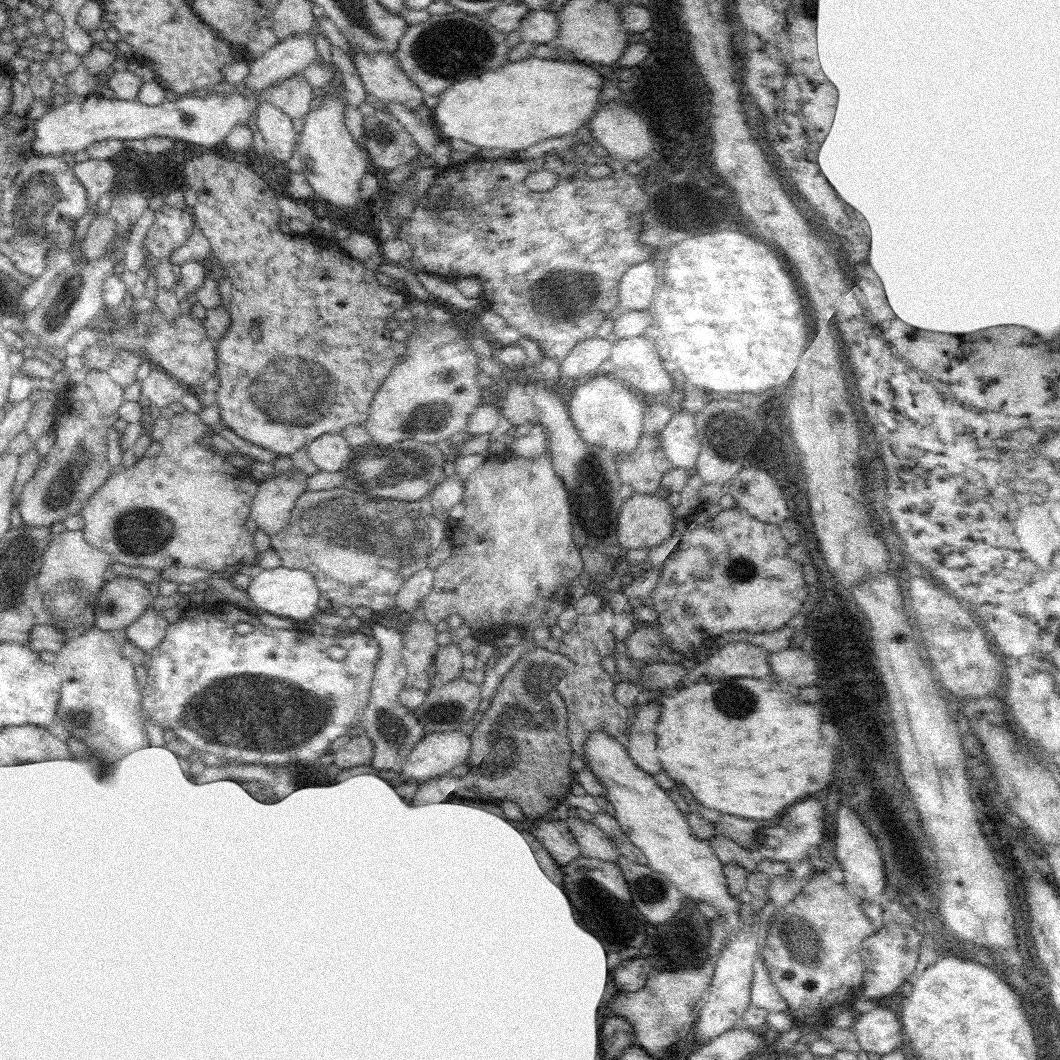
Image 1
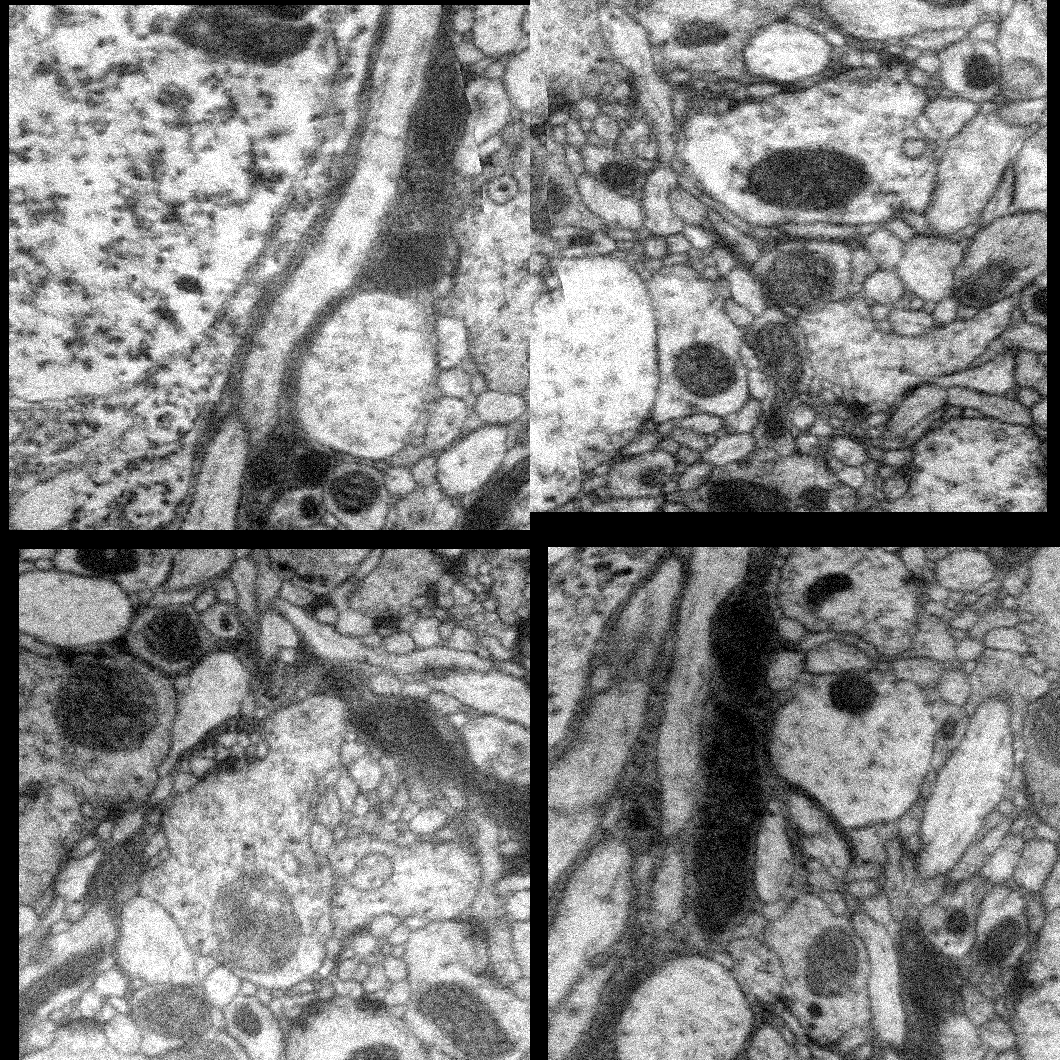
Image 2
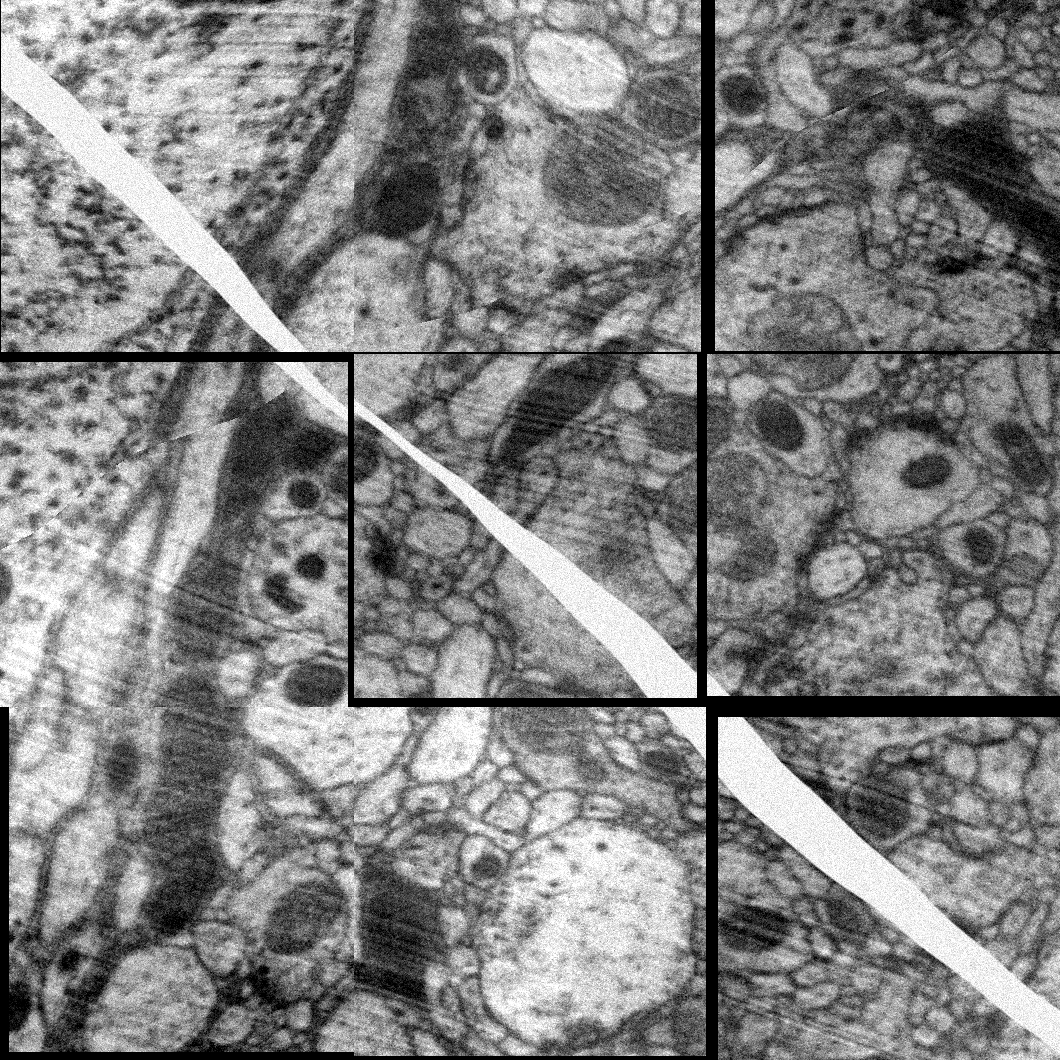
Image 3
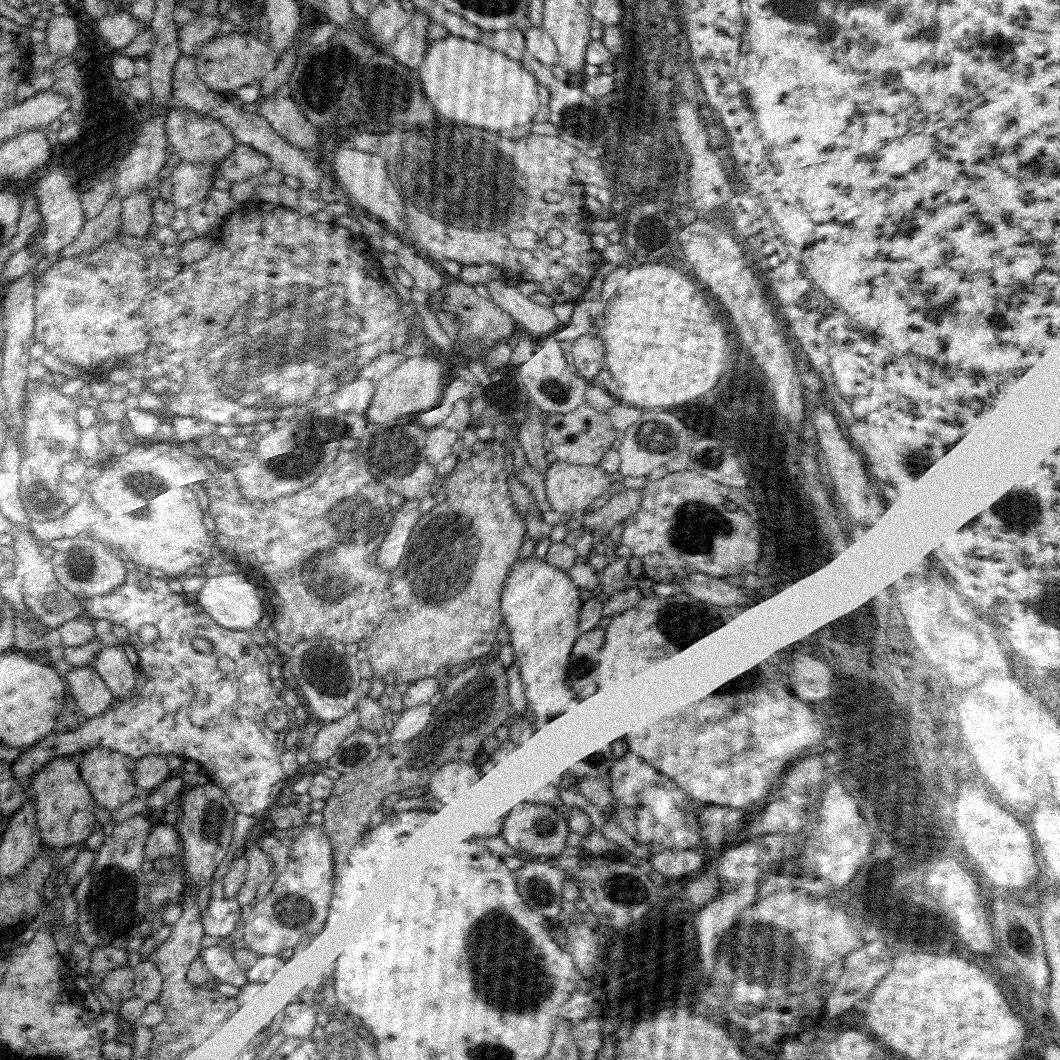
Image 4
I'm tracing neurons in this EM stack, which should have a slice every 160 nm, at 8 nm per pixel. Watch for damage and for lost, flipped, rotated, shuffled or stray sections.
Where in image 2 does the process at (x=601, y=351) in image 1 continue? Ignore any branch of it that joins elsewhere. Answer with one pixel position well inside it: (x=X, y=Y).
(x=494, y=408)

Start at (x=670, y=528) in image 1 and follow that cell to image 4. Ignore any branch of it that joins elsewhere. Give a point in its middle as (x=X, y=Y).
(x=572, y=489)

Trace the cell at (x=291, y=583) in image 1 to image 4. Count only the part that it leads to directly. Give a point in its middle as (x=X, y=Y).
(x=232, y=601)

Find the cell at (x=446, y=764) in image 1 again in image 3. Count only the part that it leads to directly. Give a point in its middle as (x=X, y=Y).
(x=623, y=752)

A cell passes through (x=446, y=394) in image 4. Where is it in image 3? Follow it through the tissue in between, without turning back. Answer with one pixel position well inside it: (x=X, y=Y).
(x=629, y=393)

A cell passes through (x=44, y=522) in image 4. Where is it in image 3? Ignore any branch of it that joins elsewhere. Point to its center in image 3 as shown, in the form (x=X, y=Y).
(x=987, y=500)

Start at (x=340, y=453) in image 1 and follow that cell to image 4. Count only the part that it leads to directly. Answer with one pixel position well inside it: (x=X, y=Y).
(x=355, y=396)

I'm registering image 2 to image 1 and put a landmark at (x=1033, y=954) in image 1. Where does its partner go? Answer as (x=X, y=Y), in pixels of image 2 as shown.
(x=607, y=954)

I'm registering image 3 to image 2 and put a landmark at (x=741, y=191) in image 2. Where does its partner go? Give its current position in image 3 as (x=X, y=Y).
(x=815, y=730)

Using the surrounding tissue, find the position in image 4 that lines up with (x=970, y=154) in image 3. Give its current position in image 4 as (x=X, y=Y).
(x=126, y=147)

